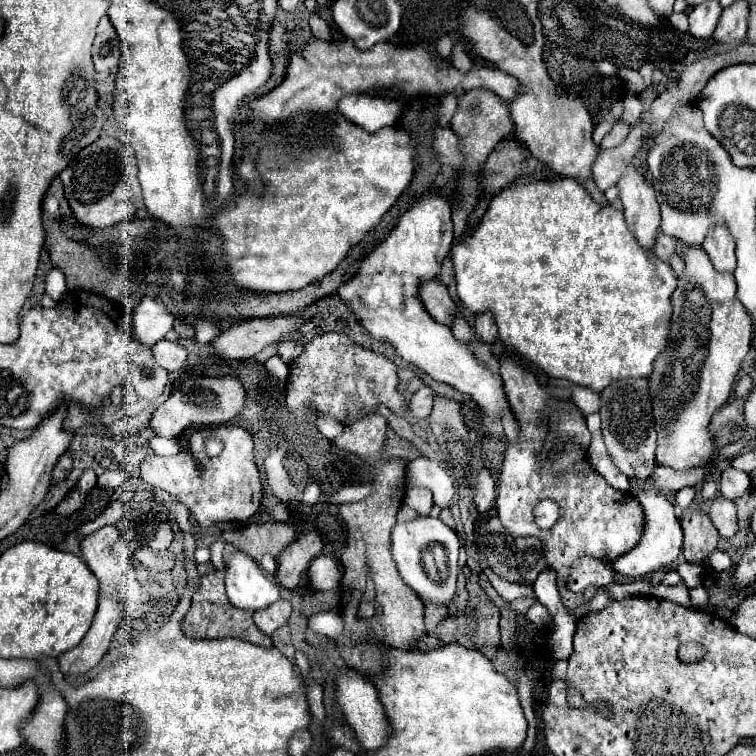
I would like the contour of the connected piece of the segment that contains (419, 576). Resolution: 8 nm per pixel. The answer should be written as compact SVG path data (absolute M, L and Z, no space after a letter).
M417 516L407 522L397 522L391 530L391 554L397 562L401 578L421 596L421 600L449 604L455 596L459 554L459 540L449 526L431 516Z

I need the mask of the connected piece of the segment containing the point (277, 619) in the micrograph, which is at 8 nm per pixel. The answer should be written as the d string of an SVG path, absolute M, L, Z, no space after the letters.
M277 600L265 610L255 612L253 620L263 634L273 634L277 628L281 628L289 620L289 616L291 616L291 604L287 600Z

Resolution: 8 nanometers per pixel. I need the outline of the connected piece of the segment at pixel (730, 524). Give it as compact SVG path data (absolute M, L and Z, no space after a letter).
M715 498L709 510L709 518L719 530L719 536L731 538L737 532L737 510L735 504L727 498Z

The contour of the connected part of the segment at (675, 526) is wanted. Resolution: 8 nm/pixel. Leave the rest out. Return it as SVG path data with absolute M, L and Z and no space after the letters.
M643 490L643 492L631 492L635 500L639 500L643 514L645 514L645 526L643 526L643 536L639 540L639 544L635 548L631 548L627 554L619 556L617 560L611 562L611 568L617 574L629 576L629 578L639 578L643 574L661 570L671 566L679 552L681 552L681 542L683 542L683 534L681 534L681 526L677 522L673 504L669 502L669 498L663 492L657 490Z

